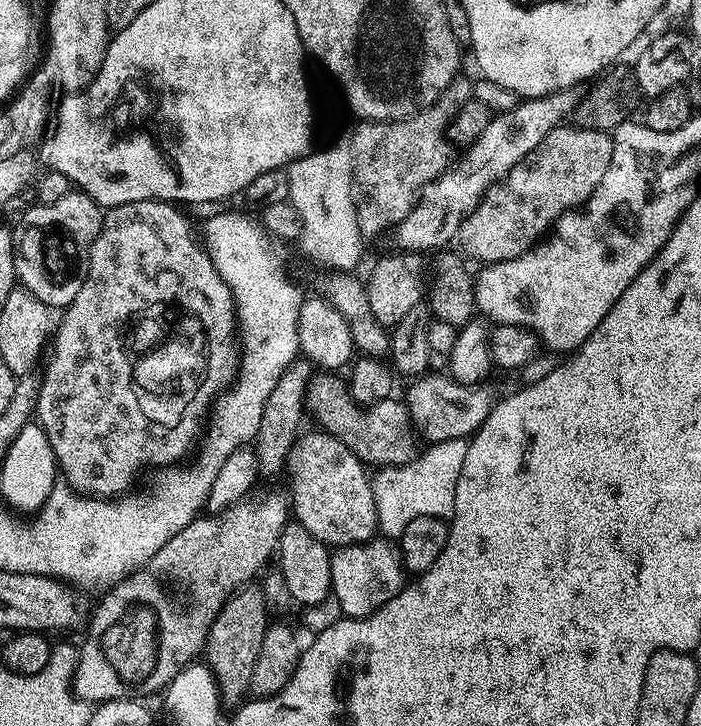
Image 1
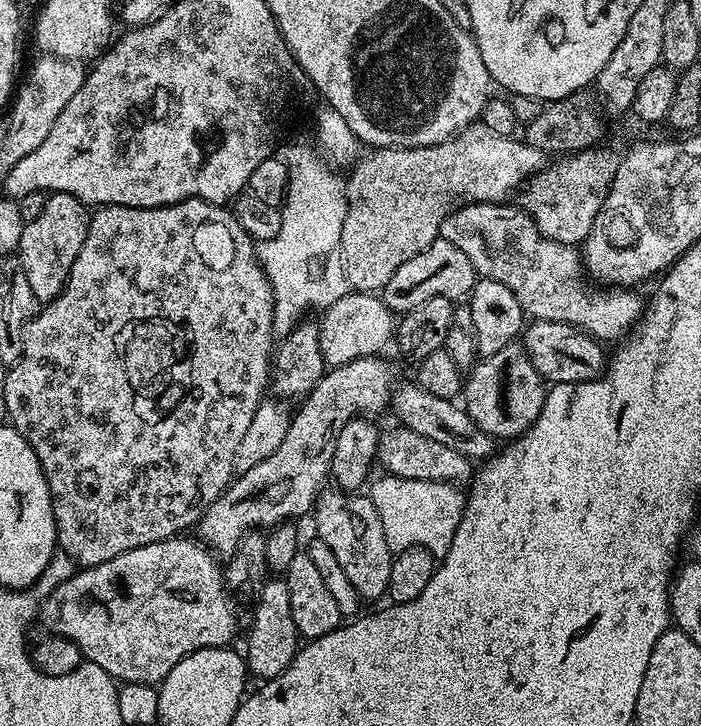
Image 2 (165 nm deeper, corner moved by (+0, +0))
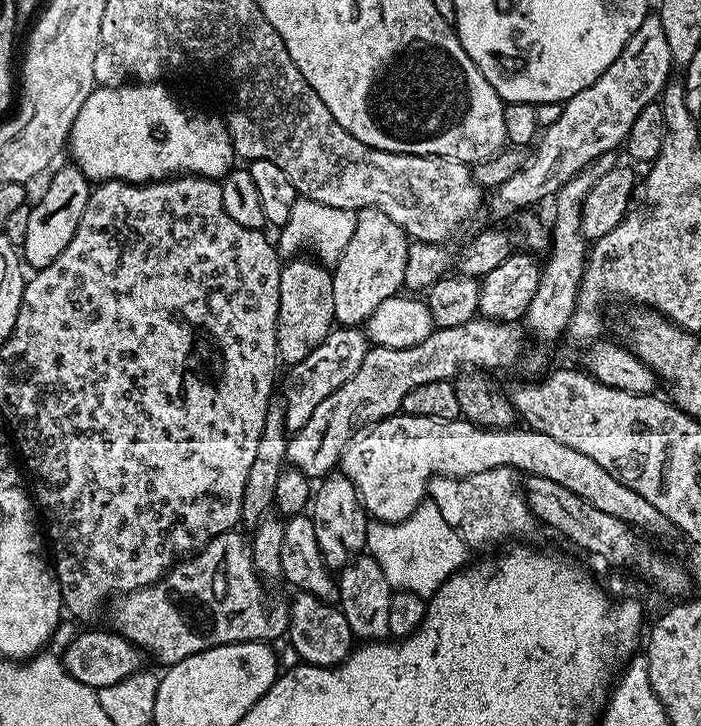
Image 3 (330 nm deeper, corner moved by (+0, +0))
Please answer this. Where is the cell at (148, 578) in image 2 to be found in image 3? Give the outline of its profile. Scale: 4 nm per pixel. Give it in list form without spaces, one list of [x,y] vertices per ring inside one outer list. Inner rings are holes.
[[[233,530],[218,534],[205,548],[181,559],[169,568],[163,580],[154,582],[145,588],[117,595],[107,609],[112,619],[111,631],[125,636],[135,648],[152,656],[163,666],[171,666],[182,662],[182,658],[190,658],[202,650],[210,650],[223,644],[241,644],[247,640],[273,642],[285,635],[288,630],[288,609],[282,603],[271,608],[264,597],[265,585],[252,565],[252,549],[249,541]]]

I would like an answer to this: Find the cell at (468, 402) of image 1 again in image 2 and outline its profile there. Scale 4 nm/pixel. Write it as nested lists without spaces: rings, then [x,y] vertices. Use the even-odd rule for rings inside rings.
[[[516,342],[507,344],[498,354],[483,357],[462,384],[462,406],[479,428],[500,442],[521,436],[532,425],[542,410],[545,395],[546,381]]]

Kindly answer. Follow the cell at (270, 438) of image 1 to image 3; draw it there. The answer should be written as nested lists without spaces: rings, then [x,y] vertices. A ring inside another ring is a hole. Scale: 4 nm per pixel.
[[[292,258],[281,267],[280,293],[278,294],[278,322],[276,323],[276,355],[285,365],[302,362],[314,346],[318,346],[333,331],[334,282],[332,273],[315,259]]]

